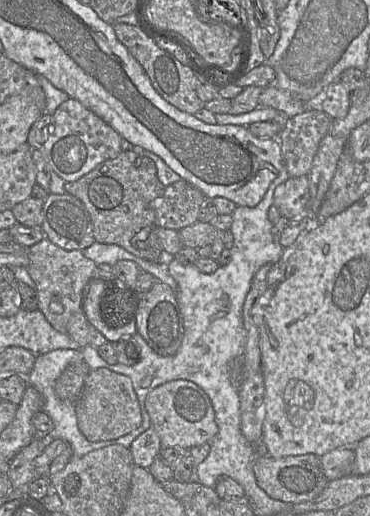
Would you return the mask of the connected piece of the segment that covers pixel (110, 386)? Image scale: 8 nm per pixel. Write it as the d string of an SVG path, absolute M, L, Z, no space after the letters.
M107 368L90 370L74 404L78 427L92 442L117 439L137 429L142 423L140 404L131 379Z

